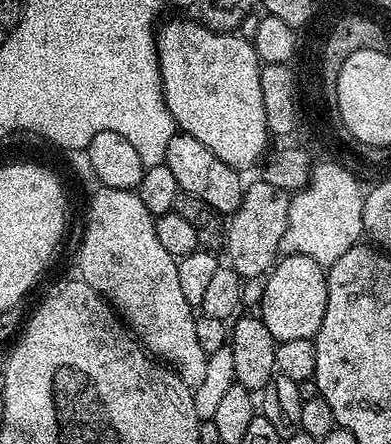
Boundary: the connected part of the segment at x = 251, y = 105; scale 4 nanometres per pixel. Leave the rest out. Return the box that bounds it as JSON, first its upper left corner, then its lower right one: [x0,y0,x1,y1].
[156,19,270,169]

